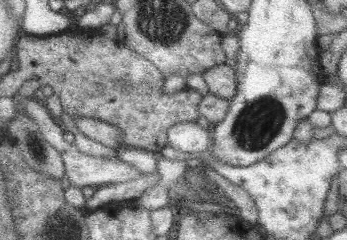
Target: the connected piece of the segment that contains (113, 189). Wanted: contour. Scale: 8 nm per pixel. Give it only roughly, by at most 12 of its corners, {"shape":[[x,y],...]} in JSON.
{"shape":[[159,171],[101,186],[86,199],[85,211],[136,200],[159,180]]}

